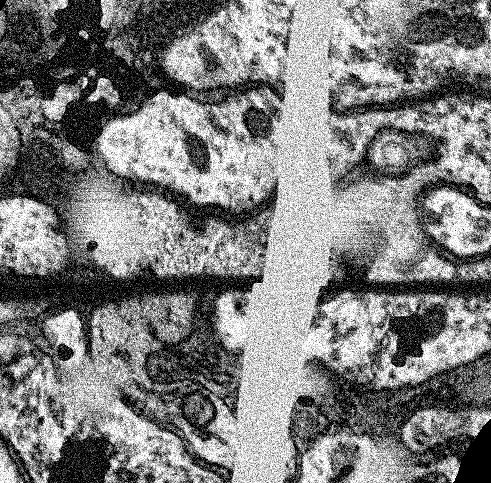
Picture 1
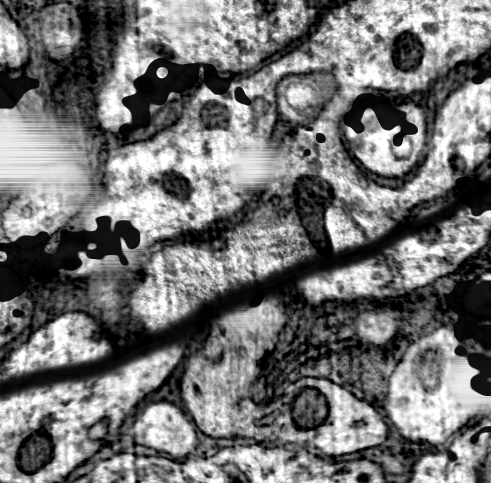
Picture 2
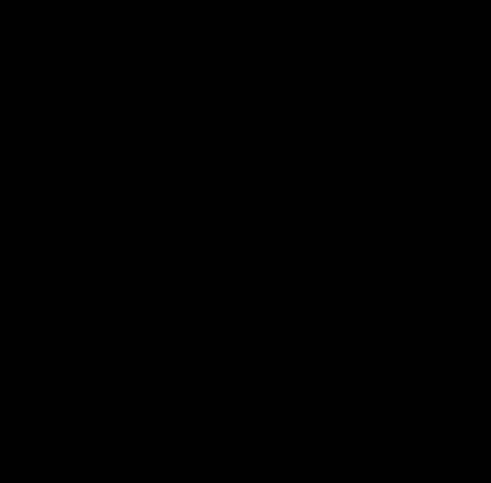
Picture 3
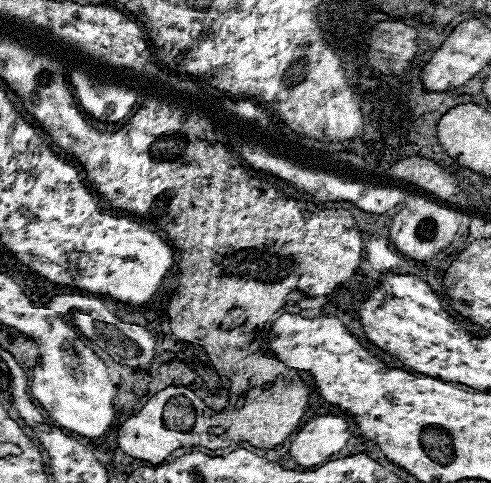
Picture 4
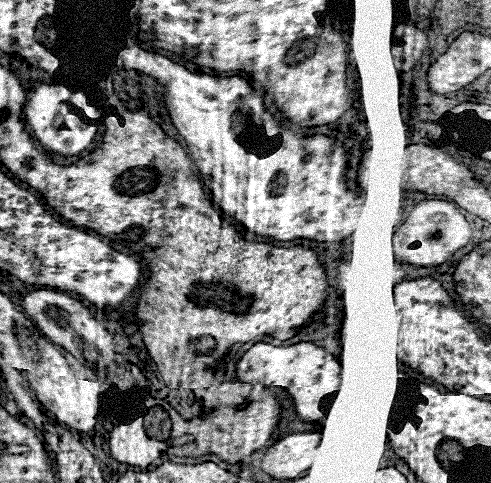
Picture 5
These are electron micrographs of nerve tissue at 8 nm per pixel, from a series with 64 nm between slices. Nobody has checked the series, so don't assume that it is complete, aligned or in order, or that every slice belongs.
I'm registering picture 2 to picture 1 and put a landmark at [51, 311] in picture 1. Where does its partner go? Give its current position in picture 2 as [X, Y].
[128, 421]

